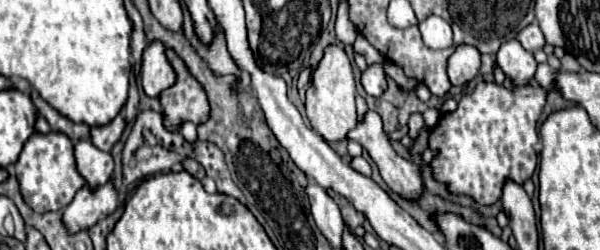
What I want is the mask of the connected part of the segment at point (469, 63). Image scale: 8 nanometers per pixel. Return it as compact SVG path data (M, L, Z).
M459 45L449 57L449 81L455 87L461 87L473 81L481 67L481 53L471 45Z

